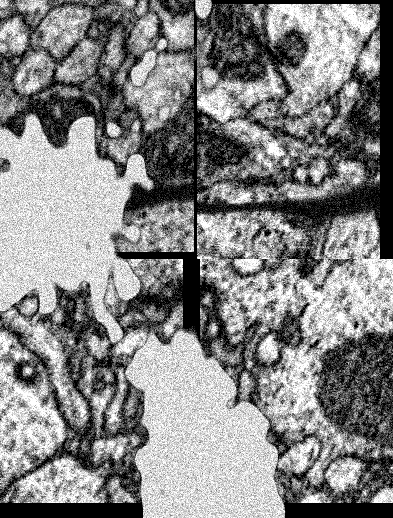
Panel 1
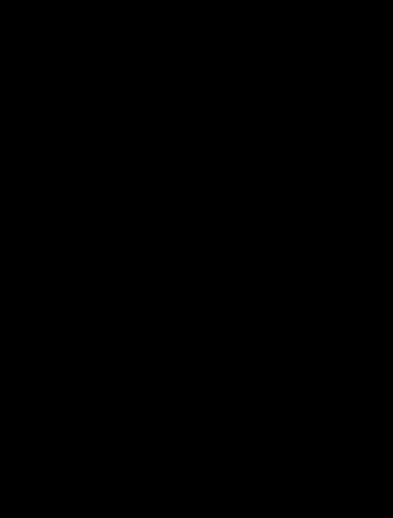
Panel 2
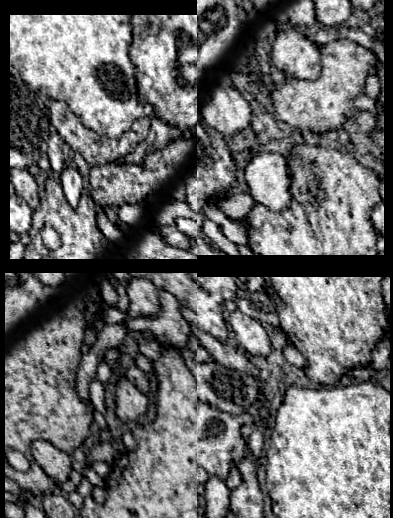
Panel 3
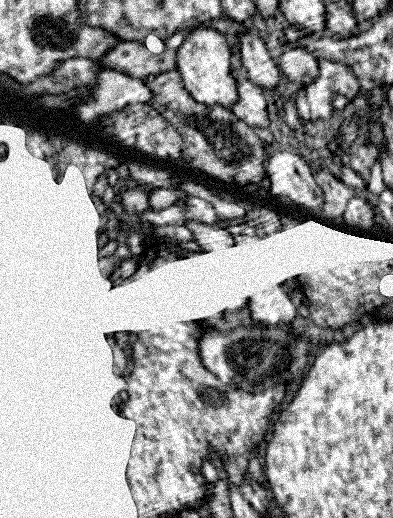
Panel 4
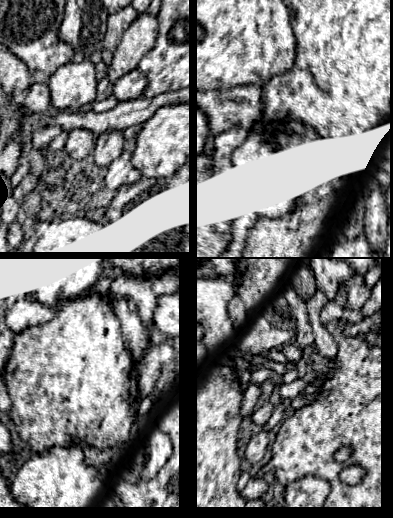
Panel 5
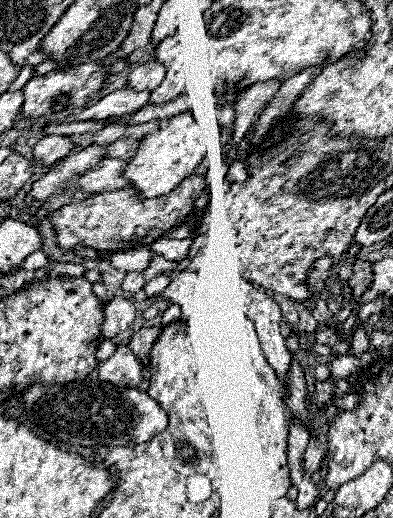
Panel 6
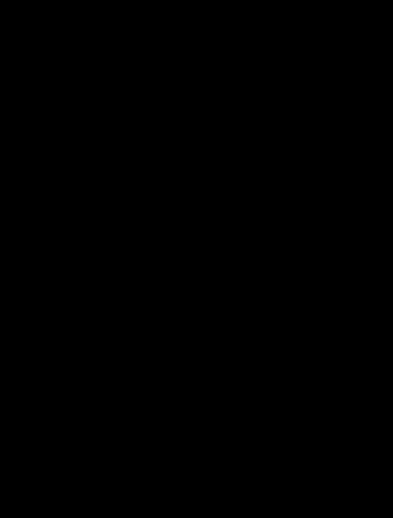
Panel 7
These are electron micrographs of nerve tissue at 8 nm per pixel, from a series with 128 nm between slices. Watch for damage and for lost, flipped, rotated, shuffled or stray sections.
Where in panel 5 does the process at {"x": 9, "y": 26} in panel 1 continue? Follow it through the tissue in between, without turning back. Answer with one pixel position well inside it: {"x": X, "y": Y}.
{"x": 38, "y": 96}

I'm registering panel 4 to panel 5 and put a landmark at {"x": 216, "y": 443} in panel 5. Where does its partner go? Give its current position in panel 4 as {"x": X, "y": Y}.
{"x": 149, "y": 353}

